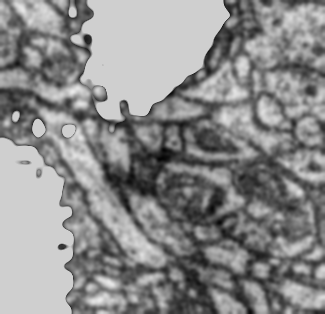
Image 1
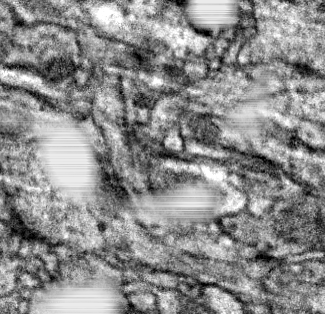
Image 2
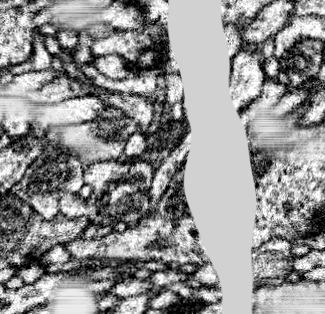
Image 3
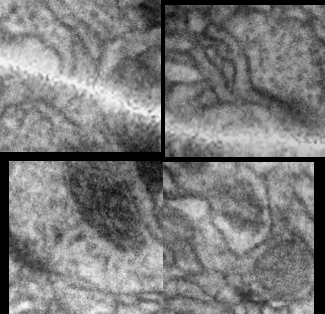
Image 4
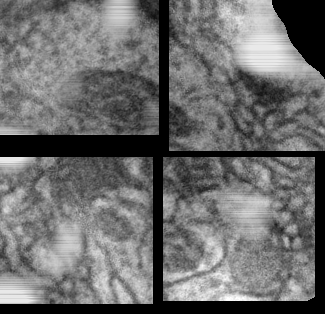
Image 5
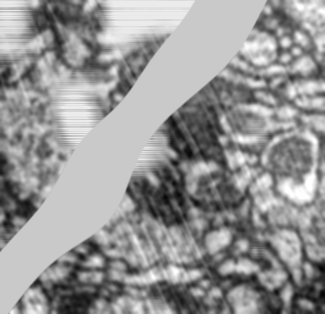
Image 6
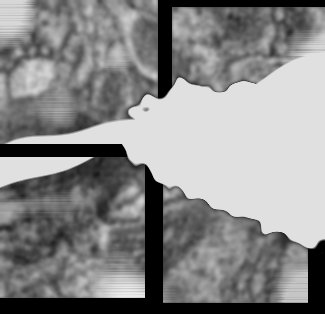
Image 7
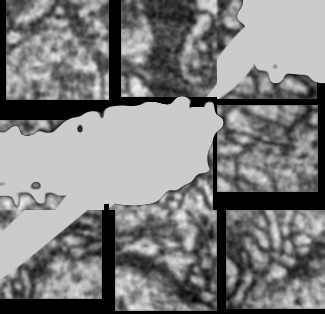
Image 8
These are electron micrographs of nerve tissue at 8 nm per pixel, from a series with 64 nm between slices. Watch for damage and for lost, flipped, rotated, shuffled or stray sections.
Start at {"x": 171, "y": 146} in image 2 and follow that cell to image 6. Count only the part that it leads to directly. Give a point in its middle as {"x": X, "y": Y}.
{"x": 235, "y": 160}

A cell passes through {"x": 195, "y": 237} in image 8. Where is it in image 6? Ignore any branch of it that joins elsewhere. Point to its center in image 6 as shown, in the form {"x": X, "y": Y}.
{"x": 216, "y": 239}

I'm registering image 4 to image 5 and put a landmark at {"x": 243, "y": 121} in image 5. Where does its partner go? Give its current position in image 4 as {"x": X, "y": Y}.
{"x": 155, "y": 300}

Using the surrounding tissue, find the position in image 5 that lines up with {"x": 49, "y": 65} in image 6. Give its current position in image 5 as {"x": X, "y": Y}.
{"x": 16, "y": 82}

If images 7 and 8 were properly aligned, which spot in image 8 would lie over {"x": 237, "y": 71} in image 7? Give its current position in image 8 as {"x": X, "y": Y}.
{"x": 260, "y": 183}

